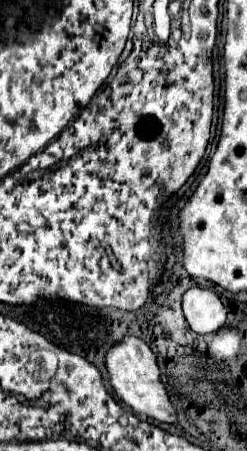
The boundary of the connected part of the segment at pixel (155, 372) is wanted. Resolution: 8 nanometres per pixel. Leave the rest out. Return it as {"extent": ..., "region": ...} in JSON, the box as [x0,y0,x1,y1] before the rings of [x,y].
{"extent":[105,337,177,423],"region":[[[125,337],[123,343],[109,349],[105,363],[109,369],[109,383],[125,405],[129,405],[135,413],[143,413],[159,423],[175,423],[177,413],[161,381],[161,369],[157,365],[157,357],[143,339]]]}

